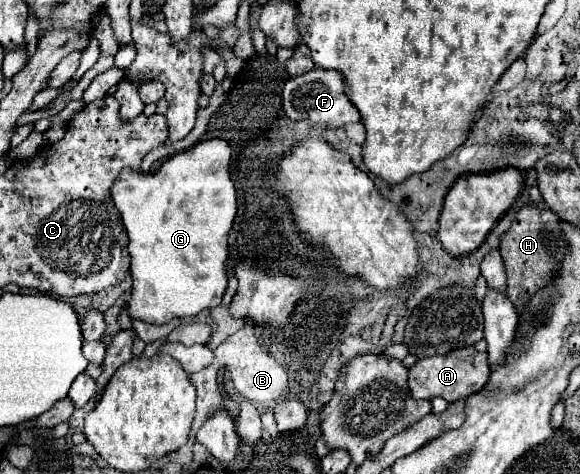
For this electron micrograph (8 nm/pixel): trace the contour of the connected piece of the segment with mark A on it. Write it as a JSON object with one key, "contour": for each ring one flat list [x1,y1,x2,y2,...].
{"contour":[[463,347,463,349,449,351,445,355,433,355,433,357,419,359,413,367,409,367,407,385,409,385,413,399,443,397,447,403,455,403,479,391,487,383,489,373,491,369,489,369,487,353,479,353,473,347]]}

